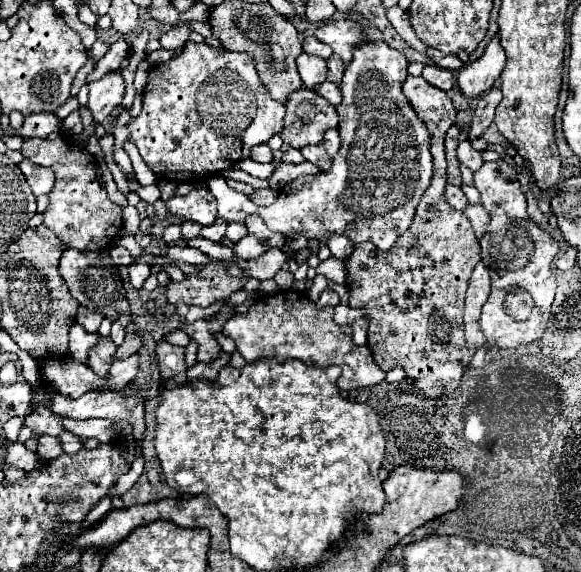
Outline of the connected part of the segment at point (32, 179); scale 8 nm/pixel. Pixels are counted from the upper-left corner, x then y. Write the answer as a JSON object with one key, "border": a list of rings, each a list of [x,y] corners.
{"border":[[[22,159],[22,163],[18,165],[20,171],[24,173],[28,185],[32,187],[32,193],[38,197],[38,195],[46,195],[50,193],[50,189],[54,187],[54,171],[48,169],[48,167],[40,167],[40,165],[34,165],[32,161],[28,159]]]}

